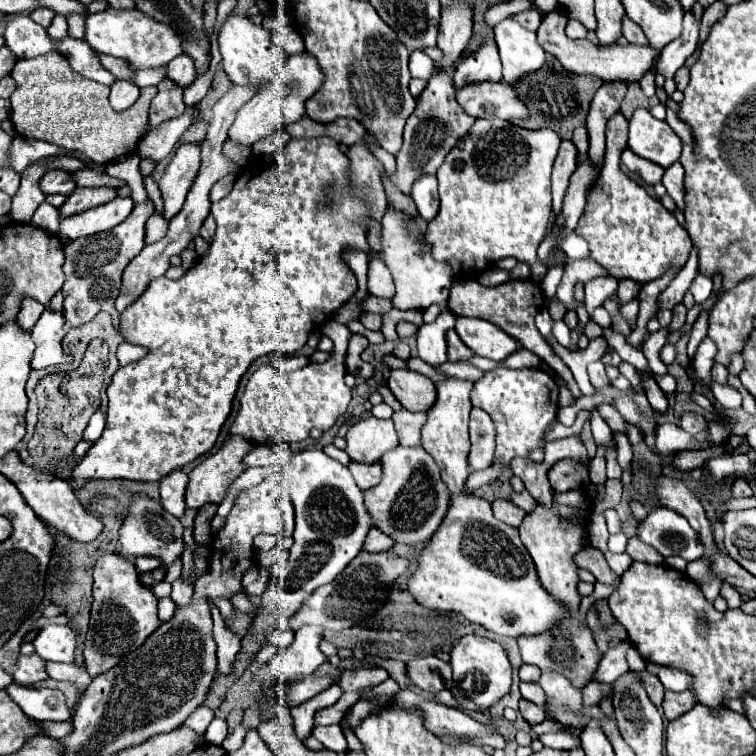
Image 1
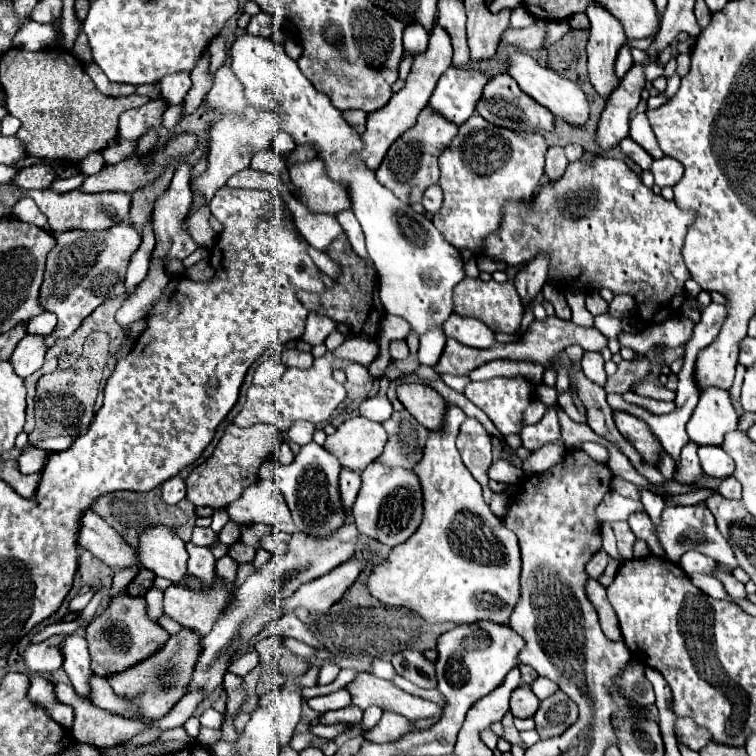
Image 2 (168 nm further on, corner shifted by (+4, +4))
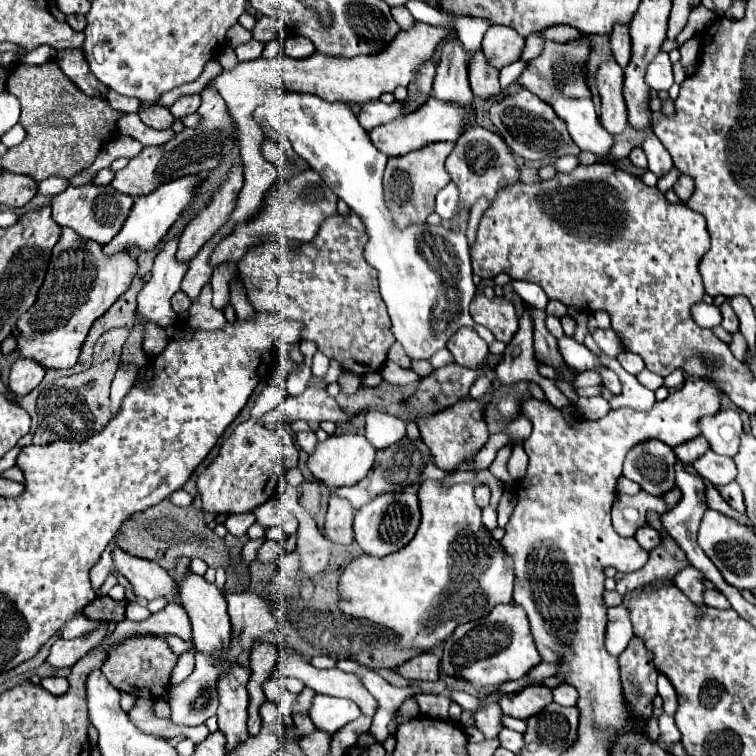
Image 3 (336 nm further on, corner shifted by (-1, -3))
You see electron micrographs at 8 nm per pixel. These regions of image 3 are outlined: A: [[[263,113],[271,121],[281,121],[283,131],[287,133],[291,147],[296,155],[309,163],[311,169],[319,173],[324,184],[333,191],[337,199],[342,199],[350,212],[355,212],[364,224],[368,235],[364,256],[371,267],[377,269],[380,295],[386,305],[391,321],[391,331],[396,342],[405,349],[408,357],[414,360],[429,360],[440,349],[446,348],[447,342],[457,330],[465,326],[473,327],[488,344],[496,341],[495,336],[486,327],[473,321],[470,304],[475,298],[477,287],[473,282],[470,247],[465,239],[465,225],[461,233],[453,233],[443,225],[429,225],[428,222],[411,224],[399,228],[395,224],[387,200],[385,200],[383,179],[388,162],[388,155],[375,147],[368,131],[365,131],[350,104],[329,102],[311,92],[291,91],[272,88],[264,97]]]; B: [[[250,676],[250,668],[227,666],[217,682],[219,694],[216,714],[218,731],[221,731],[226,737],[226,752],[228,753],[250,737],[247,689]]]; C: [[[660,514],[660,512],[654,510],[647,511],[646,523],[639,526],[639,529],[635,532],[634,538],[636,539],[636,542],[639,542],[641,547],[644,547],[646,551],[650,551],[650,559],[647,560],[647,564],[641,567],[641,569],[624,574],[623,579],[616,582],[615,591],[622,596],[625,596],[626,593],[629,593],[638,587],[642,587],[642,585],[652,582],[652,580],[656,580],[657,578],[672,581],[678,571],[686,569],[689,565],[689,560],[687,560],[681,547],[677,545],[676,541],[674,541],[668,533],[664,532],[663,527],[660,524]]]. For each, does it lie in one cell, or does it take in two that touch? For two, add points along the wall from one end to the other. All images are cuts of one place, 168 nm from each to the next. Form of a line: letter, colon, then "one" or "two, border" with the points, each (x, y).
A: one
B: one
C: two, border (646, 523), (656, 528), (660, 532), (661, 538), (661, 542), (650, 552)

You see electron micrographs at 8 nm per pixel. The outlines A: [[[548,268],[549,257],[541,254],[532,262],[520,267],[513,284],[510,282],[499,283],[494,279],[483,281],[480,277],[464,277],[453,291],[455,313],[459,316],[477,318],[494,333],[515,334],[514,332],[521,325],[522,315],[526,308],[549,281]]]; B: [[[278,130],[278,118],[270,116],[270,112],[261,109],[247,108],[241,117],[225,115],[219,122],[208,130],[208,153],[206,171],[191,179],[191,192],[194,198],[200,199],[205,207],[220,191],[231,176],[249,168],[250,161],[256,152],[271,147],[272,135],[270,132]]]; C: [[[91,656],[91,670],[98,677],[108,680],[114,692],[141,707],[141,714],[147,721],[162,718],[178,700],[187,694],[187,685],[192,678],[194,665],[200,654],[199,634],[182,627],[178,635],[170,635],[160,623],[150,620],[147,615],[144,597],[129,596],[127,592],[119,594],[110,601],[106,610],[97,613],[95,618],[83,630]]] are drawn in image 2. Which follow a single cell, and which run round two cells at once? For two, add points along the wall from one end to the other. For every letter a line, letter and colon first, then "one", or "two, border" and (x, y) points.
A: two, border (513, 283), (520, 297), (524, 311)
B: one
C: two, border (171, 635), (157, 651), (142, 661), (118, 673), (113, 673), (107, 679)

